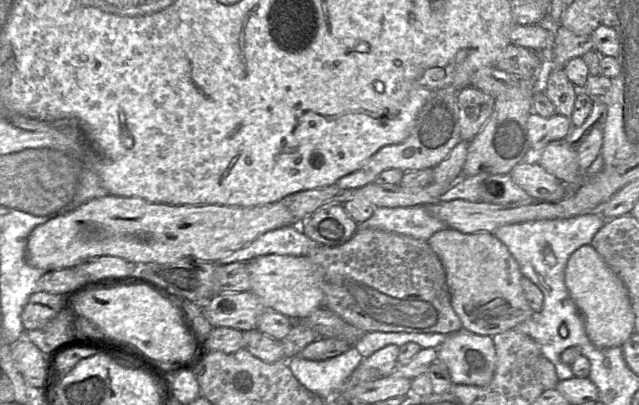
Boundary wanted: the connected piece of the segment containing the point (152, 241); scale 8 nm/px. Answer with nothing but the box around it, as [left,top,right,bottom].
[27,195,300,270]

